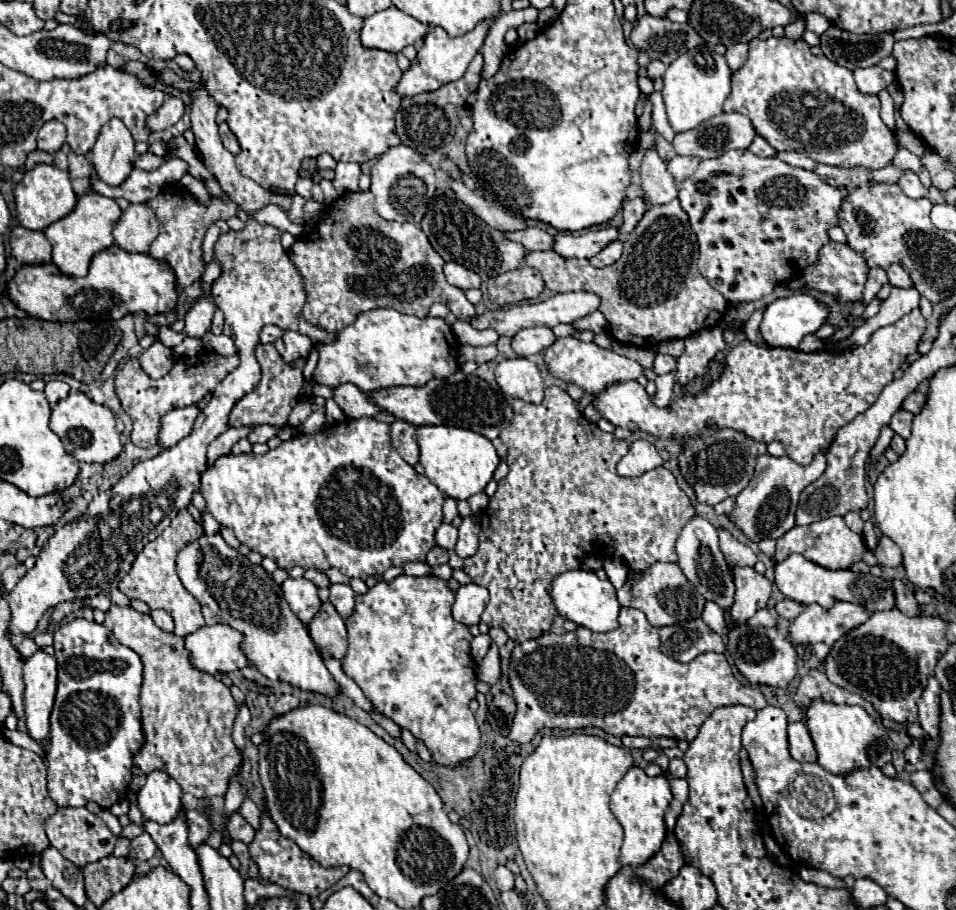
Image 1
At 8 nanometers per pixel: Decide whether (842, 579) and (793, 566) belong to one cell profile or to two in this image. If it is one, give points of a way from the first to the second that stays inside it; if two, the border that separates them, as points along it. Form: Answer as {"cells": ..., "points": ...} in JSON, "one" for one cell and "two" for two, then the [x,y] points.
{"cells":"one","points":[[818,575]]}

